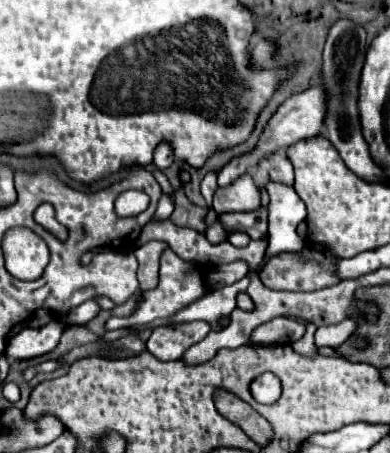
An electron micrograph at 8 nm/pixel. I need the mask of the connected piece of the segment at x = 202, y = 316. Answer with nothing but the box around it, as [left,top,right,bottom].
[155,276,249,330]

